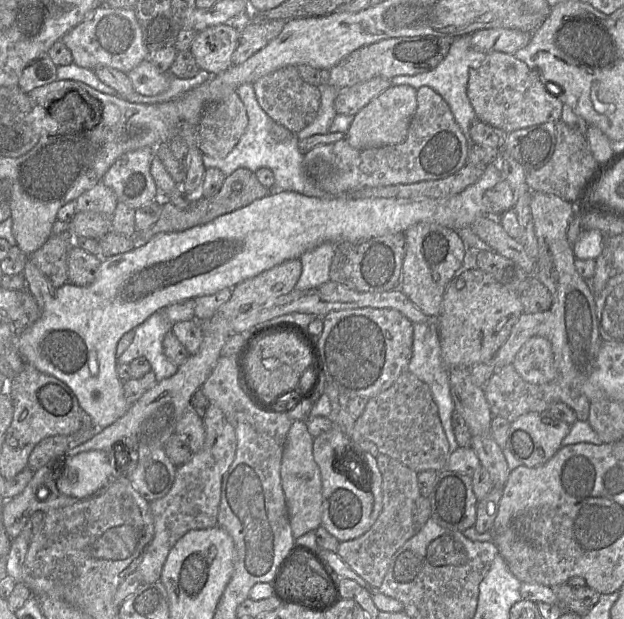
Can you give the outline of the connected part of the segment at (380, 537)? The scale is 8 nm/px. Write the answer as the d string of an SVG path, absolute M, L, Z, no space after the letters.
M380 453L377 456L377 465L382 475L381 513L365 534L353 540L340 542L336 552L355 573L375 589L381 586L393 555L415 534L413 514L416 501L421 496L416 472Z

